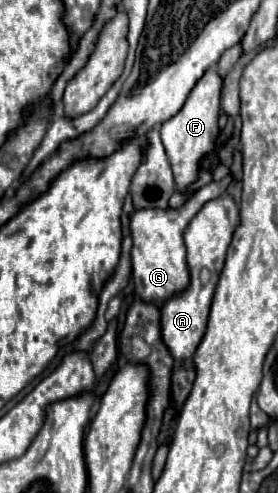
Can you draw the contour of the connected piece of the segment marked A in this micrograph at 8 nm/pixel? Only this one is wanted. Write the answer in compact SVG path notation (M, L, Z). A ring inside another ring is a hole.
M220 195L212 201L208 201L198 215L188 223L184 231L184 243L188 251L188 267L190 267L190 287L176 297L170 297L160 313L162 313L162 337L176 361L188 359L194 355L208 323L208 313L214 297L214 289L218 285L224 259L226 259L226 249L232 241L232 235L236 227L240 225L240 209L238 203L230 195Z

